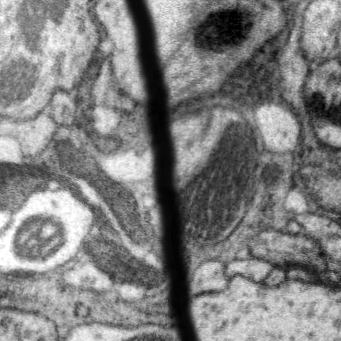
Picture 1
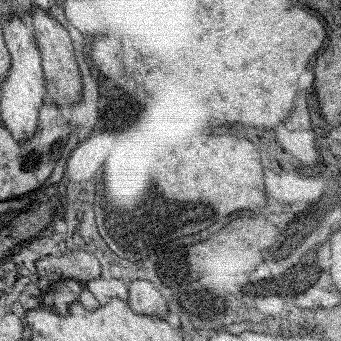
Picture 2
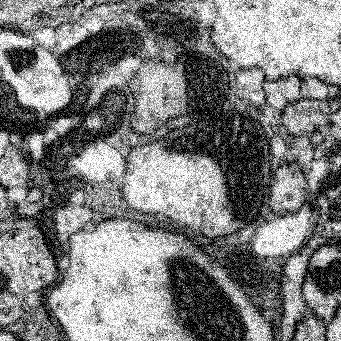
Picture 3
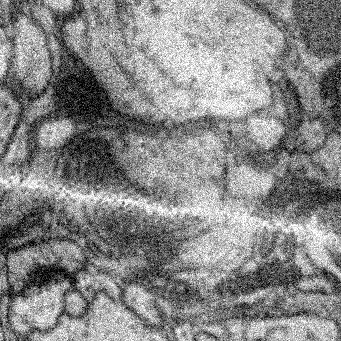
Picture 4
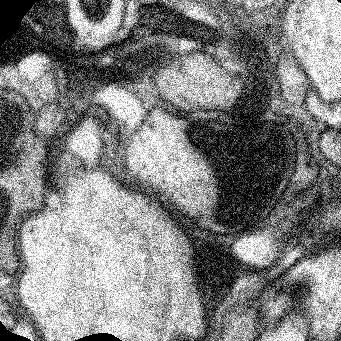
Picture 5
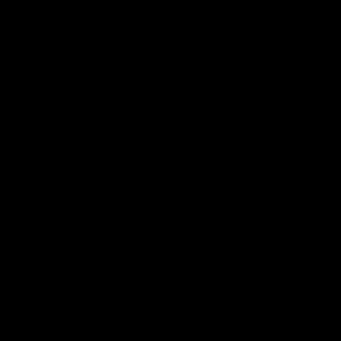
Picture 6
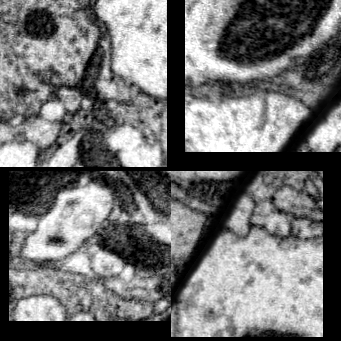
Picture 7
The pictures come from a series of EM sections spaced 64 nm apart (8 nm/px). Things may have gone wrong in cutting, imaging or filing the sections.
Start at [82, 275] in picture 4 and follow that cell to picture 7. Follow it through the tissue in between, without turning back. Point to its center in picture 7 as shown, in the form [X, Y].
[277, 225]

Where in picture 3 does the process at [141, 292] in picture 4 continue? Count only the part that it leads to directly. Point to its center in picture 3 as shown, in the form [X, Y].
[248, 85]

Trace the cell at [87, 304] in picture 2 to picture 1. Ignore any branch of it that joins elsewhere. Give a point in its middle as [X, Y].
[277, 275]

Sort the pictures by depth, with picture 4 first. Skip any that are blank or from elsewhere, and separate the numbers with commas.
4, 5, 2, 1, 3, 7

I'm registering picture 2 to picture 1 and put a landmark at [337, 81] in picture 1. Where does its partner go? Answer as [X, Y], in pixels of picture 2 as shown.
[41, 126]

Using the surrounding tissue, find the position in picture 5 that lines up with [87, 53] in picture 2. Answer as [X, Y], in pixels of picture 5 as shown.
[209, 338]

